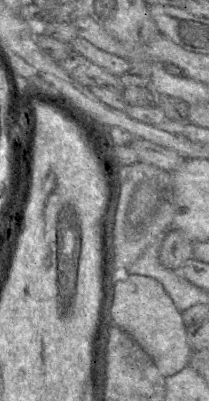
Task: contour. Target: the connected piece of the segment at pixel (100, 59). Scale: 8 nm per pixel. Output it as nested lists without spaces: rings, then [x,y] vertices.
[[[77,37],[71,46],[74,51],[112,75],[119,77],[132,67],[130,60],[105,52],[84,38]]]

